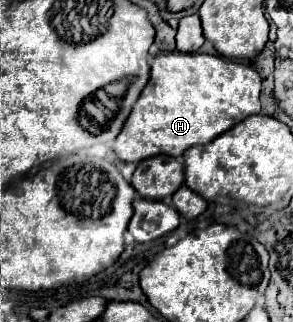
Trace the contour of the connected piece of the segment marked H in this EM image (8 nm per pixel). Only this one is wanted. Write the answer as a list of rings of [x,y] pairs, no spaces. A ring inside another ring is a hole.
[[[201,52],[155,56],[151,60],[149,82],[123,124],[121,134],[115,138],[113,150],[119,160],[131,164],[157,154],[181,158],[187,148],[207,144],[247,116],[259,114],[259,92],[261,76],[245,64]]]

